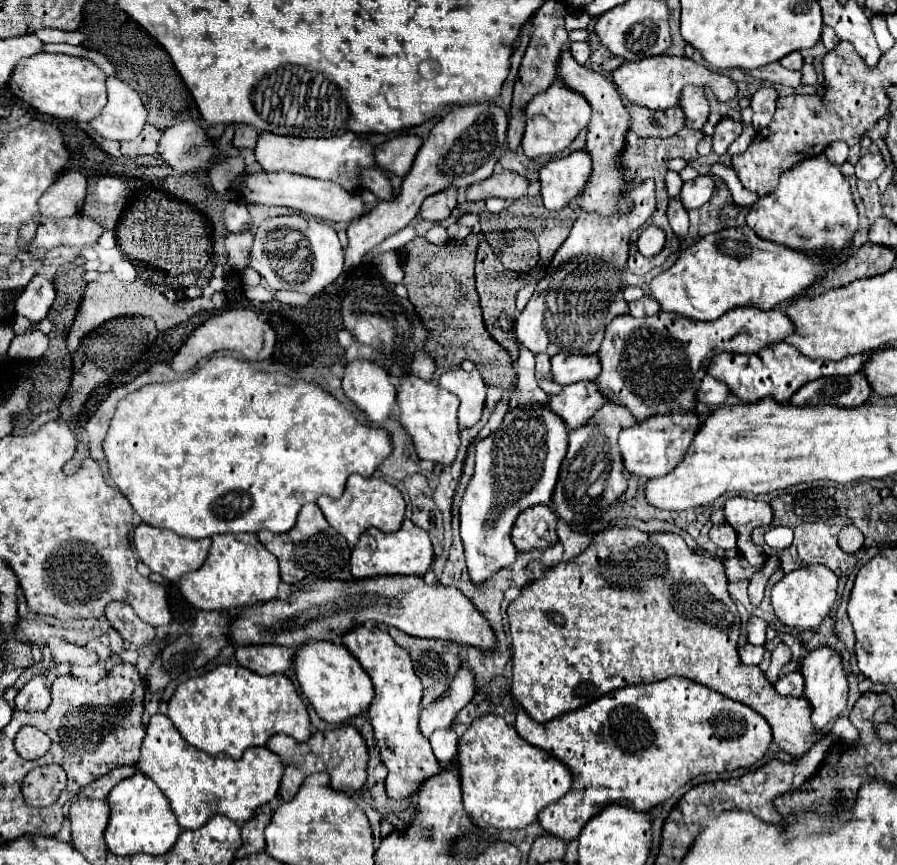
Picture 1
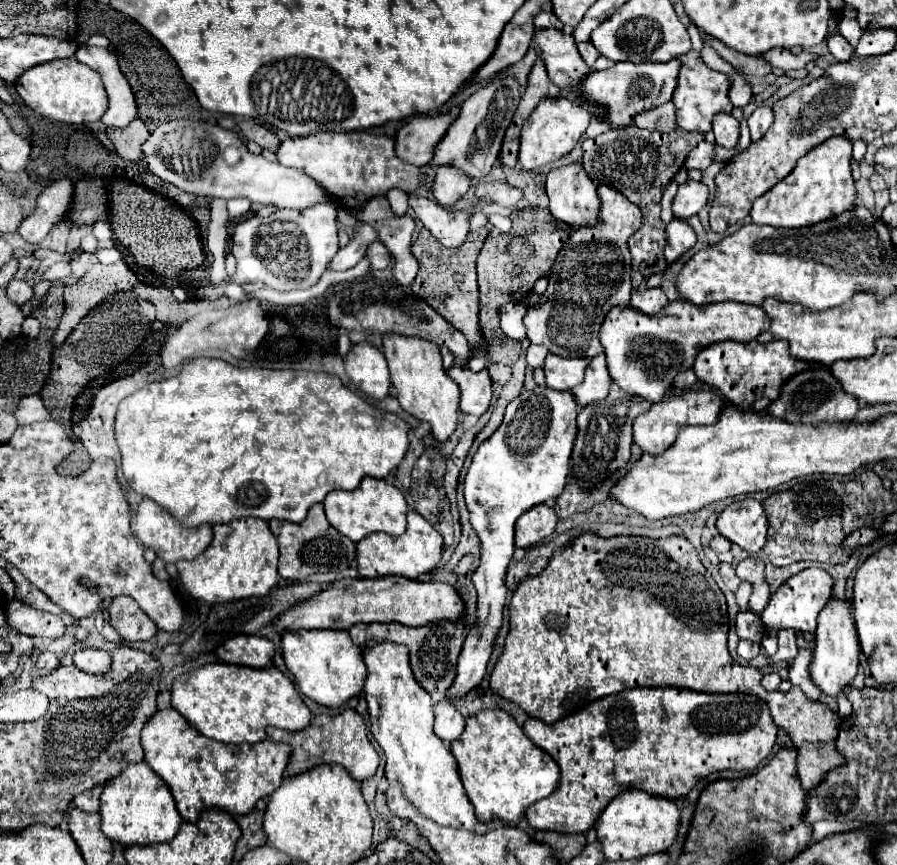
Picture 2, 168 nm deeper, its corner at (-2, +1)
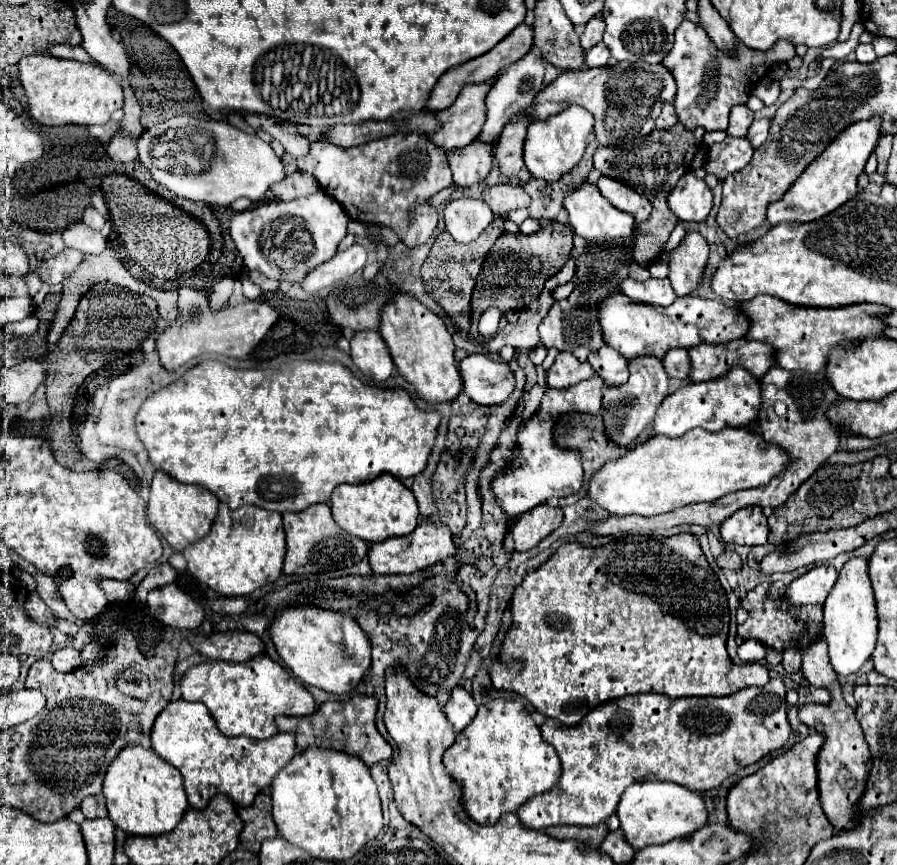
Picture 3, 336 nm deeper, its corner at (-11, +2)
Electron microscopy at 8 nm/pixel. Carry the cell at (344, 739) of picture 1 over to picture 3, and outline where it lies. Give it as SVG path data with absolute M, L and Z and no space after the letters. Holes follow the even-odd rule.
M355 694L349 700L345 700L343 704L341 702L325 702L319 706L319 710L315 714L295 716L295 718L277 716L275 722L277 722L279 732L293 732L297 736L299 750L305 750L311 744L331 746L331 748L355 754L371 766L379 760L389 760L393 754L389 742L379 734L379 730L375 726L375 712L377 712L377 698L375 696Z

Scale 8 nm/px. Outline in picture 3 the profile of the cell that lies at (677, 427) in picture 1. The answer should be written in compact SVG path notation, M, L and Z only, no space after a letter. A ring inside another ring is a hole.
M735 366L725 376L719 376L709 382L695 382L669 394L655 414L653 428L655 434L665 434L669 438L683 436L685 432L697 426L705 426L707 432L719 432L727 426L745 428L757 418L759 406L761 406L761 380L755 378L751 372Z

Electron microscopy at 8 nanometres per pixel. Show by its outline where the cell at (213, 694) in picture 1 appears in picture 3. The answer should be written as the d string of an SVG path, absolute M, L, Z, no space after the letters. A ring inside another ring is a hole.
M257 654L247 662L203 662L189 668L181 678L183 700L203 702L211 716L217 720L217 728L227 736L271 738L275 736L275 716L305 716L317 710L317 702L305 690L305 686L289 676L267 654Z

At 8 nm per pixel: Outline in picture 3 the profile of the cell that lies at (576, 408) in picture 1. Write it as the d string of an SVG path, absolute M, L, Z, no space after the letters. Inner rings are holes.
M603 344L599 350L589 354L589 364L605 380L607 386L625 384L629 378L629 362L625 356Z

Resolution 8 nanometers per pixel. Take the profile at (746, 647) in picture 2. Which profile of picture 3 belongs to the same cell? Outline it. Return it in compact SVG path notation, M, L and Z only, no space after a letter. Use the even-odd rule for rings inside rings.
M745 640L739 648L737 648L737 656L743 662L761 662L765 658L767 648L763 648L763 644L759 644L757 640Z

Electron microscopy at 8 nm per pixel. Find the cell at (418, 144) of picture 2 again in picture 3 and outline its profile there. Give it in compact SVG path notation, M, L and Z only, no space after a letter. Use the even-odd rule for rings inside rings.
M495 78L483 84L463 86L455 104L435 114L443 126L429 138L435 144L441 144L443 150L463 148L469 142L473 142L485 124L485 118L487 118L485 98L493 84L495 84Z

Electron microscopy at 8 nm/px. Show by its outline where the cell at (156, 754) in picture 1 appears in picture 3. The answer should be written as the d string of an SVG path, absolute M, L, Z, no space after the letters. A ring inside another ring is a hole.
M175 700L157 716L151 730L153 750L173 764L185 782L185 792L193 808L205 808L211 796L223 792L239 806L251 804L261 788L267 788L275 774L295 756L295 734L279 732L267 740L249 740L245 736L229 738L221 734L207 706L201 702Z

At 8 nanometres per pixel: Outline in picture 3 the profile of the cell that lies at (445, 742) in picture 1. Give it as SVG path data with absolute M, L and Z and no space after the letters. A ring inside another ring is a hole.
M455 686L449 694L449 702L445 704L445 716L453 724L457 732L461 732L477 714L477 704L471 694L463 686Z

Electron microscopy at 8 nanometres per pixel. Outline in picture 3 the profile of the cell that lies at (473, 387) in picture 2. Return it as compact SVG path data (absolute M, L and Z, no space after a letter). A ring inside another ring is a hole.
M469 354L459 362L459 372L463 378L463 392L477 404L491 406L491 404L501 404L509 398L509 394L515 388L515 376L509 368L507 362L493 360L485 354Z

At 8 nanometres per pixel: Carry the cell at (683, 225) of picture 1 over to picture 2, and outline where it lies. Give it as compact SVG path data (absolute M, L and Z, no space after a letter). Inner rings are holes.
M674 217L668 225L666 225L666 259L668 263L674 263L680 255L684 255L694 243L696 243L696 233L694 229L684 221Z

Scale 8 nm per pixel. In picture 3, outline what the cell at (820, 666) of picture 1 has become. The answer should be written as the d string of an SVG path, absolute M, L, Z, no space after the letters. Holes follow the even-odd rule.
M853 556L841 568L835 586L825 600L823 636L829 644L831 666L839 676L855 674L871 658L877 640L877 610L867 570L867 558Z

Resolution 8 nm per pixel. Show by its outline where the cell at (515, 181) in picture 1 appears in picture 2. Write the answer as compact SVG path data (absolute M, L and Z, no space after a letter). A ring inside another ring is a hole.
M480 181L476 185L476 197L488 197L498 205L504 207L516 207L518 201L522 199L522 191L508 185L508 183L488 183L488 181Z

